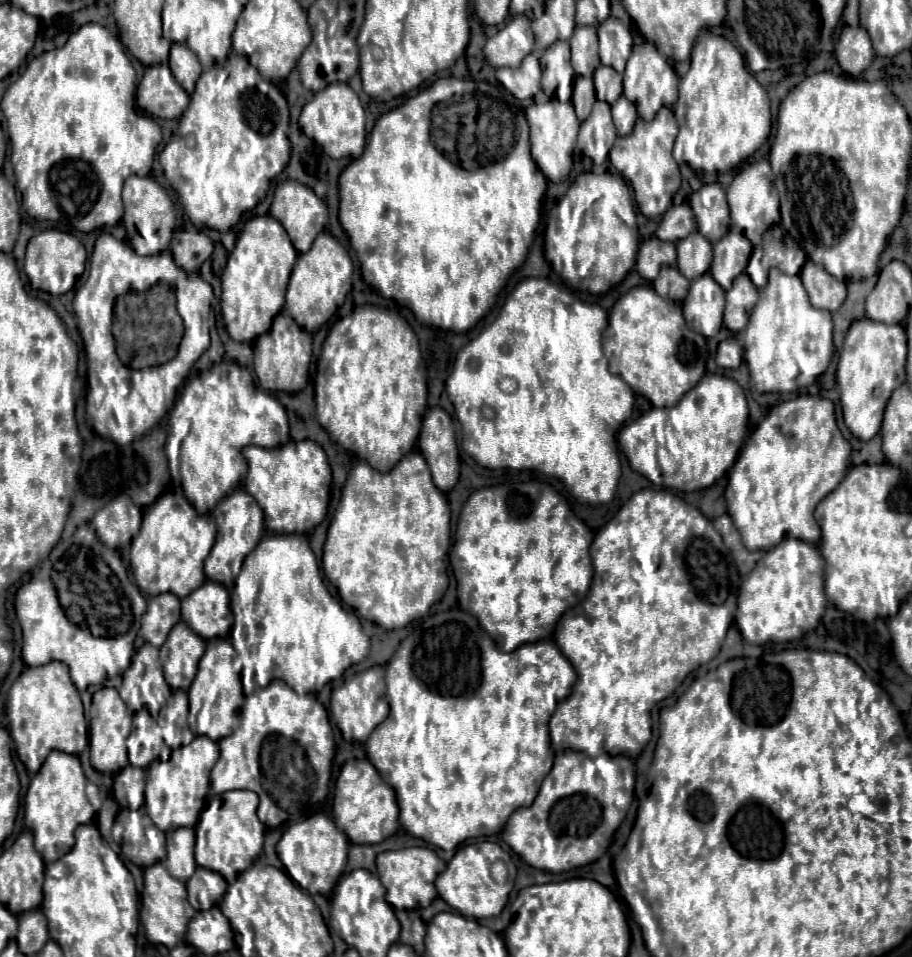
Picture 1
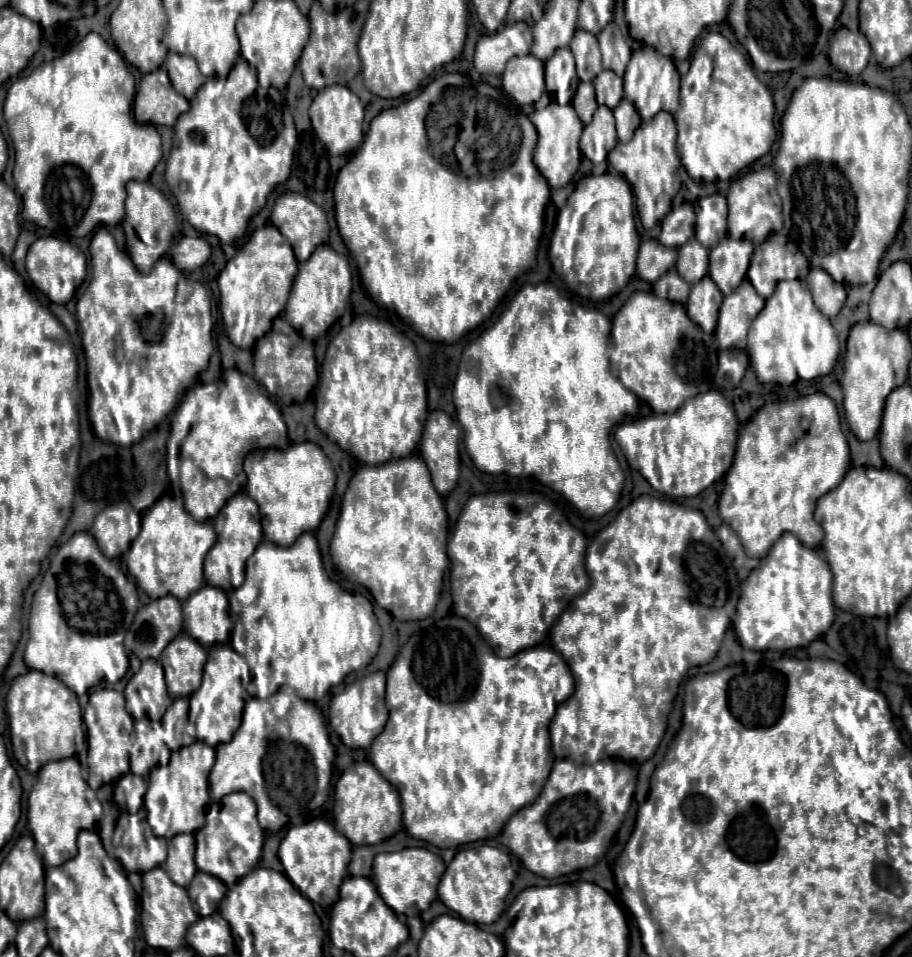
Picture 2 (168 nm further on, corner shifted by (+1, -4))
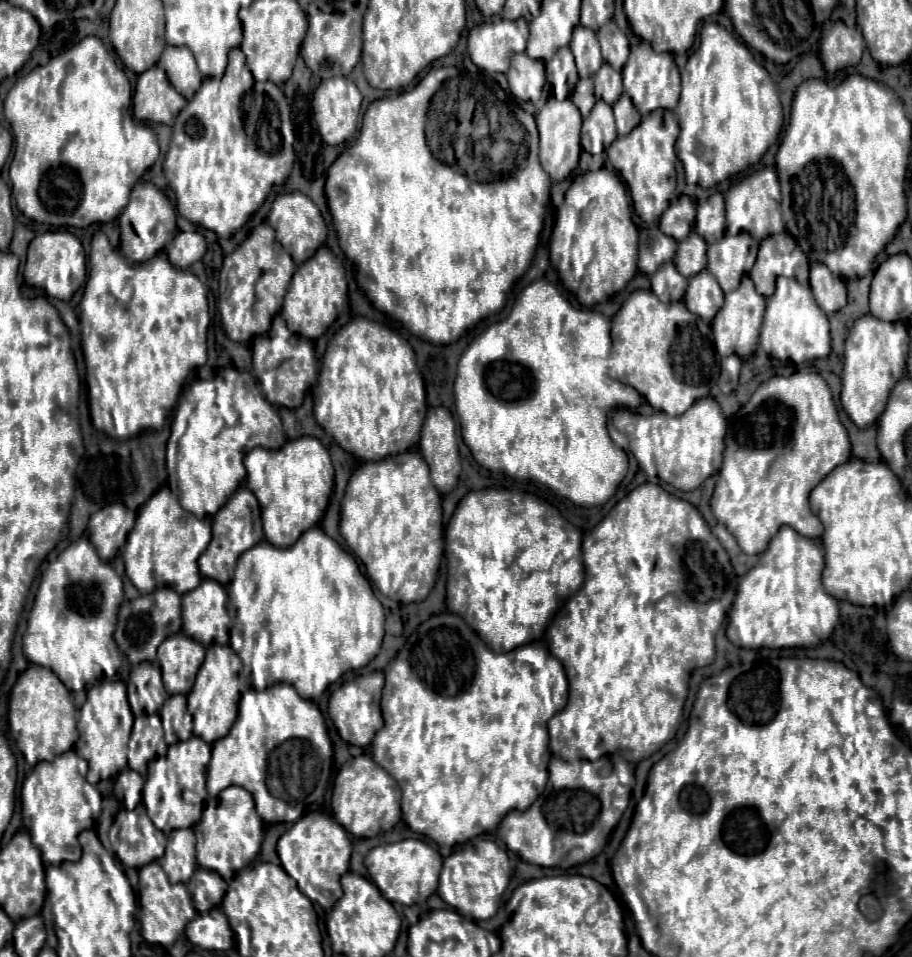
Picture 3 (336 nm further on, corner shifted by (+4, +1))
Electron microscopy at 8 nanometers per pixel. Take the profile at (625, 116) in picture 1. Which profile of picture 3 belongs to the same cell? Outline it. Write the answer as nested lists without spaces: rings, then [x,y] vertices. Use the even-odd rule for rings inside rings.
[[[622,94],[618,98],[616,104],[612,104],[614,108],[614,116],[616,116],[616,128],[618,128],[618,136],[626,136],[630,134],[630,130],[634,126],[638,126],[640,122],[640,112],[636,110],[636,106],[632,104],[628,94]]]

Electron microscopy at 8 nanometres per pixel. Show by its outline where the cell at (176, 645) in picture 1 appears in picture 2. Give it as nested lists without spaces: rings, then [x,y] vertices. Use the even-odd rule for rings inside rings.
[[[175,637],[162,652],[159,662],[164,670],[169,695],[189,697],[201,685],[207,651],[191,637]]]

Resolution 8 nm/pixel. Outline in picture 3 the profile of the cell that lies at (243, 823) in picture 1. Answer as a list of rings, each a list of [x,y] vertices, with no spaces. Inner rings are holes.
[[[230,786],[218,794],[216,806],[205,807],[202,817],[193,827],[197,838],[197,864],[218,872],[230,884],[234,874],[256,858],[262,844],[262,820],[254,810],[252,794],[240,786]]]

